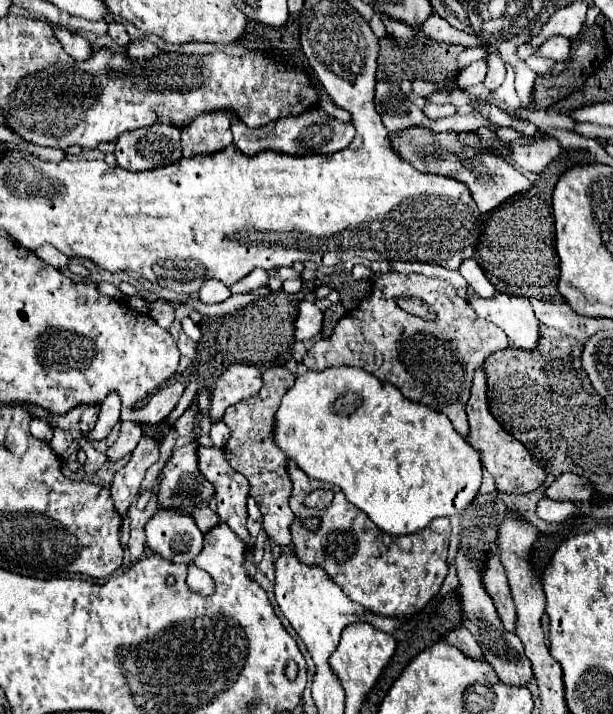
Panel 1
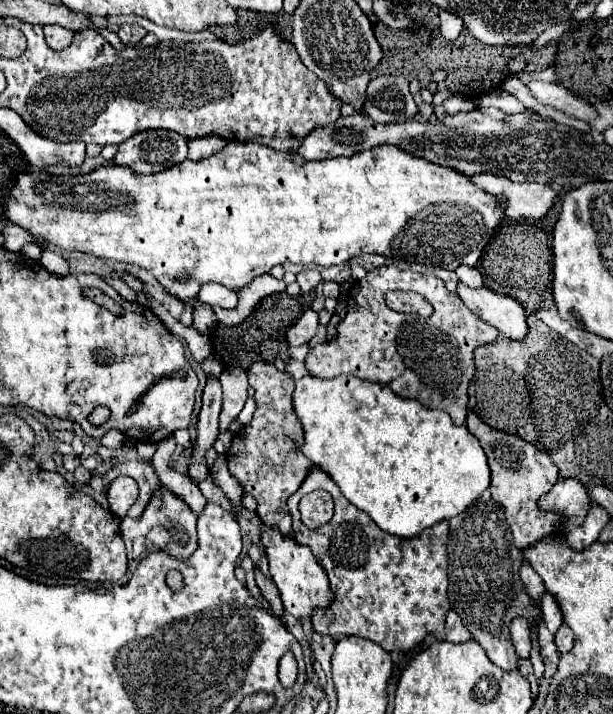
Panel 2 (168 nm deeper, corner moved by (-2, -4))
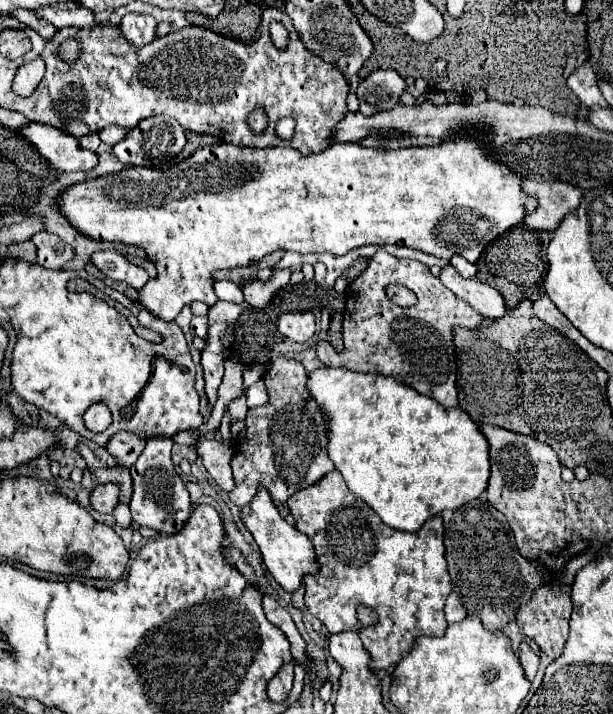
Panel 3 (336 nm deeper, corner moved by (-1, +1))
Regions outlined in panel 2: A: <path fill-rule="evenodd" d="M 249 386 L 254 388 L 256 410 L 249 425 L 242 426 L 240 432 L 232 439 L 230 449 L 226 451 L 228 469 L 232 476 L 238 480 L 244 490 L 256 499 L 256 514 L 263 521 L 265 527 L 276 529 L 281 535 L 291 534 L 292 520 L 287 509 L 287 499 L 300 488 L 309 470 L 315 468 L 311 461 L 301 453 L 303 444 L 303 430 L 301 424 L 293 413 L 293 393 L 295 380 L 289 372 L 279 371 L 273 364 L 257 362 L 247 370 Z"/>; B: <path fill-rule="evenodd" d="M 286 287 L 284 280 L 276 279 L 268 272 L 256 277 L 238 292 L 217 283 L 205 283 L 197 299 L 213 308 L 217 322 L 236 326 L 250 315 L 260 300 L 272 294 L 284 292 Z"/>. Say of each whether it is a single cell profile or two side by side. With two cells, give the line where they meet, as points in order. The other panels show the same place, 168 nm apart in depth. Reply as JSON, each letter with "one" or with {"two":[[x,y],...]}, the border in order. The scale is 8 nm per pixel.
{"A":"one","B":{"two":[[237,292],[237,302],[232,308],[225,308],[219,305],[213,308]]}}

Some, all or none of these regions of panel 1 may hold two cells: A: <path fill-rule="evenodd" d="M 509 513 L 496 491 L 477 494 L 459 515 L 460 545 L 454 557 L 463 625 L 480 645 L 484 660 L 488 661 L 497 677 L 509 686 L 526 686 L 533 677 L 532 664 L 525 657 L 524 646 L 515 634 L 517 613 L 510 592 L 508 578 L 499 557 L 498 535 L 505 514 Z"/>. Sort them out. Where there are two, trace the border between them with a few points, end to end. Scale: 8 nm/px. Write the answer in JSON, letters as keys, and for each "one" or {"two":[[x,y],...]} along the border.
{"A":{"two":[[497,553],[492,551],[485,561],[482,586],[492,599],[503,626],[514,634]]}}

